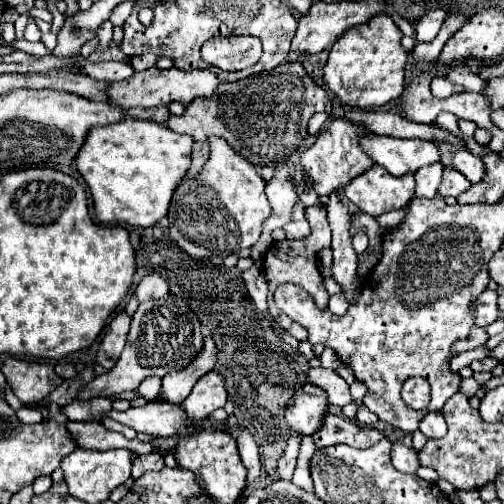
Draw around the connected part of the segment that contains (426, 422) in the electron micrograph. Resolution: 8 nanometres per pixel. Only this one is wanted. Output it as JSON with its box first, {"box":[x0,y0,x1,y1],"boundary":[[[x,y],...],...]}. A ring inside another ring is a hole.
{"box":[419,412,447,438],"boundary":[[[427,412],[419,424],[419,430],[427,438],[443,438],[447,434],[447,424],[441,412]]]}

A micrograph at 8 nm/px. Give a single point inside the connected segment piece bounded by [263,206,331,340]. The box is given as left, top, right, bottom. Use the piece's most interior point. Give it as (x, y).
(295, 261)

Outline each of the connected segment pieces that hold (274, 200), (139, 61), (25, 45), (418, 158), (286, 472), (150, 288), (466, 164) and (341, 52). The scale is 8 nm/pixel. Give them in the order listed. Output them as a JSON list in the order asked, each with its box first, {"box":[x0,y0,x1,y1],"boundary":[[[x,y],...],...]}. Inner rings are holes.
[{"box":[261,162,299,234],"boundary":[[[287,162],[273,168],[273,178],[265,186],[265,194],[271,204],[271,216],[263,222],[261,234],[271,234],[275,228],[283,228],[291,220],[291,210],[299,200]]]},{"box":[131,54,157,72],"boundary":[[[141,54],[137,58],[131,58],[131,66],[135,72],[141,72],[141,70],[147,70],[151,66],[155,66],[157,62],[157,56],[155,54]]]},{"box":[10,39,52,58],"boundary":[[[22,39],[20,41],[12,42],[10,45],[18,50],[23,50],[36,58],[52,55],[52,50],[46,48],[46,46],[42,42],[34,43]]]},{"box":[359,134,439,176],"boundary":[[[365,134],[359,140],[359,144],[361,144],[361,150],[375,164],[381,164],[393,176],[417,172],[421,166],[427,166],[439,160],[437,146],[421,138],[405,140],[405,138],[395,138],[395,136]]]},{"box":[277,434,301,480],"boundary":[[[295,434],[287,440],[287,448],[279,460],[279,468],[277,468],[277,474],[281,480],[291,480],[293,476],[293,470],[295,470],[295,464],[297,464],[297,456],[299,456],[299,448],[301,448],[301,434]]]},{"box":[135,274,169,302],"boundary":[[[149,274],[139,282],[135,296],[139,302],[147,302],[147,300],[159,300],[167,292],[169,292],[169,284],[159,274]]]},{"box":[453,150,485,182],"boundary":[[[457,150],[453,154],[453,168],[459,170],[469,182],[479,182],[485,174],[485,168],[483,168],[483,162],[473,156],[471,152],[467,150]]]},{"box":[323,14,407,110],"boundary":[[[387,14],[373,16],[365,26],[347,30],[329,50],[327,64],[323,68],[323,82],[341,100],[341,104],[355,106],[359,110],[375,110],[403,94],[407,52],[401,46],[401,30]]]}]

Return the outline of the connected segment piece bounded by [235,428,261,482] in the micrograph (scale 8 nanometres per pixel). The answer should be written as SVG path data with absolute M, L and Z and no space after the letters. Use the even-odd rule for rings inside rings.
M239 428L239 434L237 434L237 450L239 450L239 456L247 468L247 482L253 482L259 472L261 472L261 460L259 460L259 448L255 444L255 438L251 436L249 430L245 428Z

